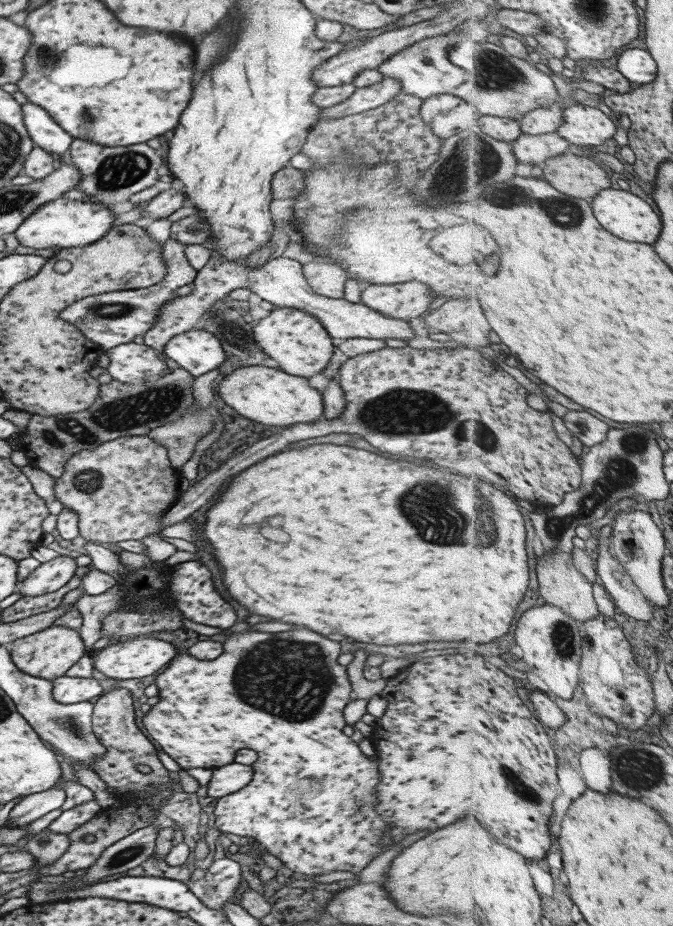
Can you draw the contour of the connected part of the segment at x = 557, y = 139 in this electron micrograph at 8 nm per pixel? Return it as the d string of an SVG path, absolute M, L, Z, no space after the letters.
M558 132L537 135L523 133L511 146L518 162L541 167L550 158L567 153L569 141Z

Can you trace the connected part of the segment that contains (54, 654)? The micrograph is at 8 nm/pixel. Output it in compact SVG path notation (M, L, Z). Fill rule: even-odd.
M51 625L35 634L18 638L7 645L11 662L25 674L52 681L84 655L84 644L78 631L59 625Z

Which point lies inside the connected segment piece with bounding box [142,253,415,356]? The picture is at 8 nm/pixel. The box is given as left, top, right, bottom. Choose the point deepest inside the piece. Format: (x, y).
(279, 281)

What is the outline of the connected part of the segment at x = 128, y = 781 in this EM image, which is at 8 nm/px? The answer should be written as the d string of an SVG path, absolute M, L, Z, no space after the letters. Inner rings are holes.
M114 688L92 701L91 732L95 733L99 745L105 748L103 755L93 757L95 769L92 764L91 771L96 772L107 788L112 788L119 793L112 795L120 800L120 806L102 808L100 813L91 820L66 834L69 845L65 852L55 862L37 869L37 872L47 874L52 878L57 878L67 870L89 868L101 856L101 852L113 842L148 826L151 821L162 821L159 803L172 793L170 772L161 765L153 744L143 736L135 724L133 702L129 690ZM85 834L93 834L93 842L89 844L81 842Z

